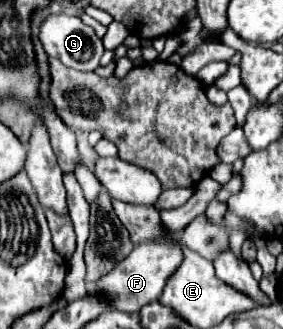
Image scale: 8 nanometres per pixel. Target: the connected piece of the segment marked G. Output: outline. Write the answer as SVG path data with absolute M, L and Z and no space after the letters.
M48 16L42 24L40 40L48 56L80 72L96 70L104 54L102 40L94 28L86 26L78 16Z

